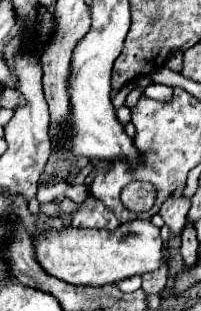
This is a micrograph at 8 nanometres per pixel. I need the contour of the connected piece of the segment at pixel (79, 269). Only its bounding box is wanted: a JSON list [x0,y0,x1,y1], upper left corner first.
[34,218,174,286]

